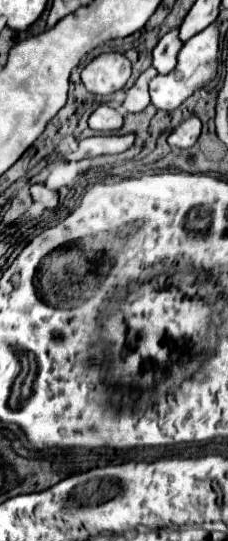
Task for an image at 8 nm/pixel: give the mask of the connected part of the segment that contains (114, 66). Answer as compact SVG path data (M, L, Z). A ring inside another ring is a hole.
M103 53L95 57L81 73L89 93L109 95L121 91L131 77L131 63L121 53Z

